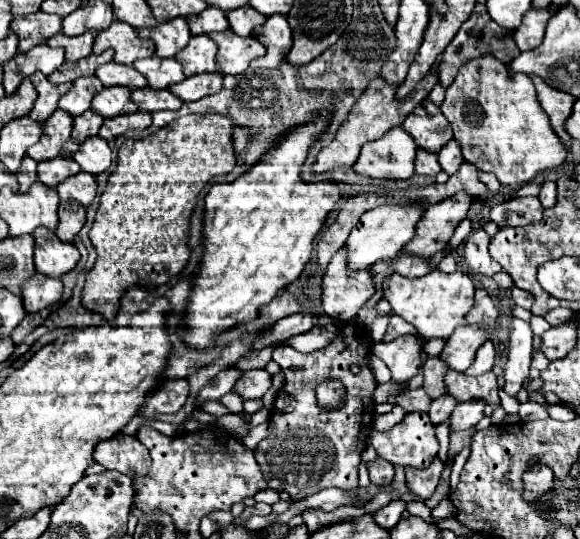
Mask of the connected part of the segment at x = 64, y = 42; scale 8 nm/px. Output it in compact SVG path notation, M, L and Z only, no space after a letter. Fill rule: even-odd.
M60 32L60 34L56 34L56 36L46 40L48 46L64 48L66 50L66 60L74 60L74 62L92 52L92 42L94 42L94 34L92 32L84 32L84 34L74 36L74 38L68 38L68 36L64 36Z

